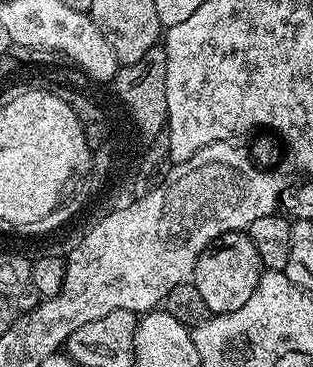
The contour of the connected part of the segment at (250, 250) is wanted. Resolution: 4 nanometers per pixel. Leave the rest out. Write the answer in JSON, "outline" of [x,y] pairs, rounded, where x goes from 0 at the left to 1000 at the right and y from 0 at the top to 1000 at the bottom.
{"outline":[[[757,627],[703,643],[652,684],[639,708],[626,708],[613,766],[674,858],[725,856],[792,828],[805,796],[818,796],[818,774],[837,738],[837,711],[831,687],[818,687],[818,665],[805,665],[796,635]]]}

